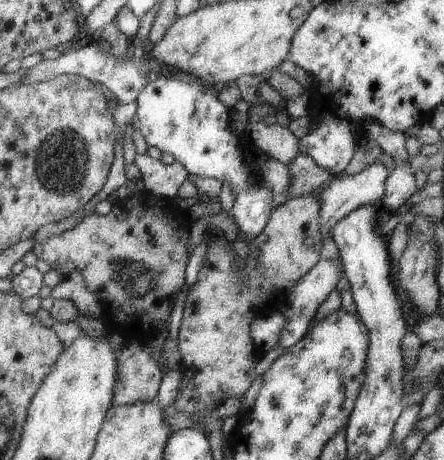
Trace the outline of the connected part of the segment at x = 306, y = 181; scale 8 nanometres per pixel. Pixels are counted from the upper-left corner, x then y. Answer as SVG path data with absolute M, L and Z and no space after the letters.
M298 153L293 162L287 164L290 180L287 188L287 200L299 196L316 194L332 178L330 172L318 166L311 156Z

